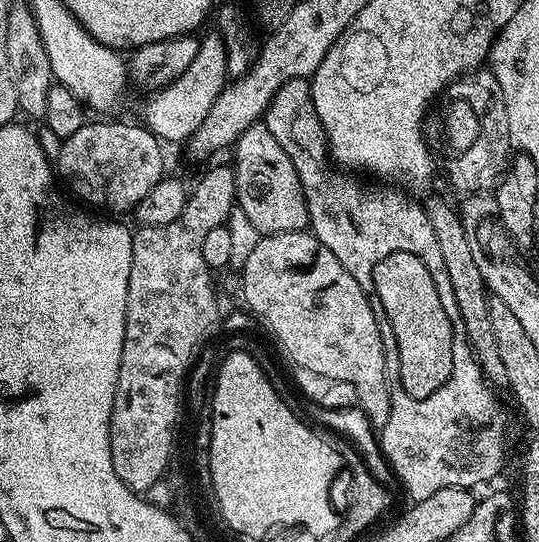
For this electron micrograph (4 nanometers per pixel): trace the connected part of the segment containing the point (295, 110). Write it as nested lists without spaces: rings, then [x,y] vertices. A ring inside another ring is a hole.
[[[295,79],[294,81],[286,81],[286,85],[282,85],[278,89],[278,93],[274,93],[274,97],[270,101],[270,105],[264,110],[263,123],[270,129],[271,135],[274,137],[274,141],[278,141],[278,145],[282,145],[282,149],[286,149],[286,157],[290,157],[290,161],[294,161],[294,169],[298,173],[300,178],[300,184],[304,190],[304,200],[308,203],[308,227],[310,228],[313,235],[316,236],[318,241],[322,241],[322,245],[326,245],[326,249],[330,249],[330,253],[334,253],[334,257],[338,257],[338,261],[342,261],[342,269],[346,269],[346,273],[350,273],[350,277],[354,277],[354,281],[358,281],[358,285],[362,285],[362,289],[369,297],[375,296],[375,285],[374,277],[374,267],[377,265],[378,261],[382,258],[387,257],[390,253],[412,253],[415,257],[421,259],[423,265],[426,265],[430,271],[430,276],[434,279],[434,286],[438,289],[438,293],[441,295],[442,305],[445,306],[447,320],[450,323],[456,323],[456,329],[451,329],[451,347],[456,347],[456,353],[458,353],[458,377],[462,379],[462,371],[464,367],[468,367],[468,385],[466,387],[456,387],[454,391],[454,407],[452,409],[438,409],[434,411],[432,415],[428,417],[418,417],[418,419],[412,419],[412,415],[396,415],[396,409],[394,413],[390,413],[390,421],[386,421],[386,425],[379,428],[378,438],[380,442],[381,453],[388,459],[388,463],[393,469],[393,473],[396,474],[399,479],[399,486],[404,487],[404,491],[409,495],[409,500],[415,501],[417,499],[425,499],[426,497],[431,497],[432,494],[438,493],[438,489],[450,489],[451,487],[466,487],[469,489],[476,489],[479,483],[488,483],[500,470],[504,467],[504,434],[508,431],[508,419],[504,416],[504,407],[500,404],[500,399],[497,392],[494,390],[491,383],[484,378],[482,369],[475,356],[472,355],[472,346],[468,344],[468,338],[464,332],[464,322],[462,317],[458,313],[458,304],[454,301],[454,289],[450,289],[450,277],[446,277],[446,265],[442,265],[442,249],[438,249],[438,237],[434,237],[434,229],[430,229],[430,221],[426,217],[423,206],[419,202],[414,203],[407,194],[396,193],[400,195],[375,195],[368,187],[359,187],[352,179],[343,179],[340,175],[335,175],[334,172],[328,171],[328,163],[330,164],[330,152],[328,149],[328,140],[324,137],[324,130],[322,125],[318,121],[318,113],[314,109],[314,101],[312,100],[312,84],[308,79]]]

